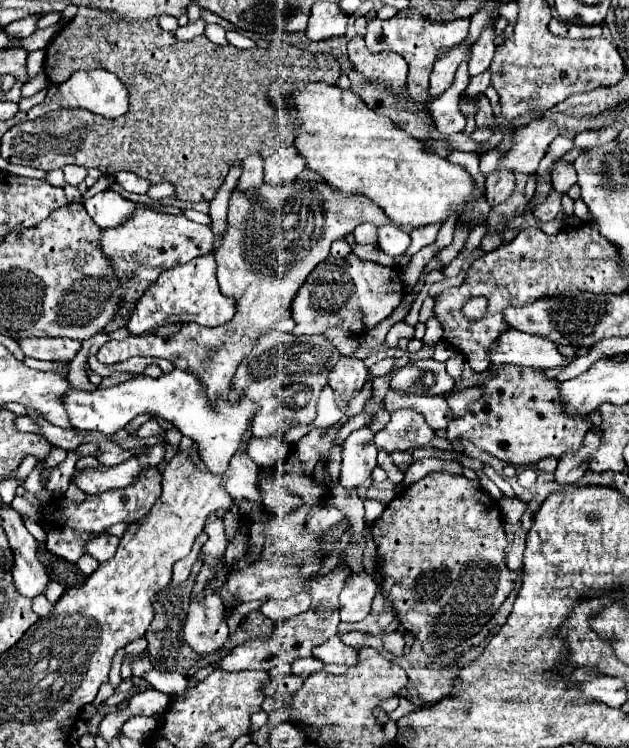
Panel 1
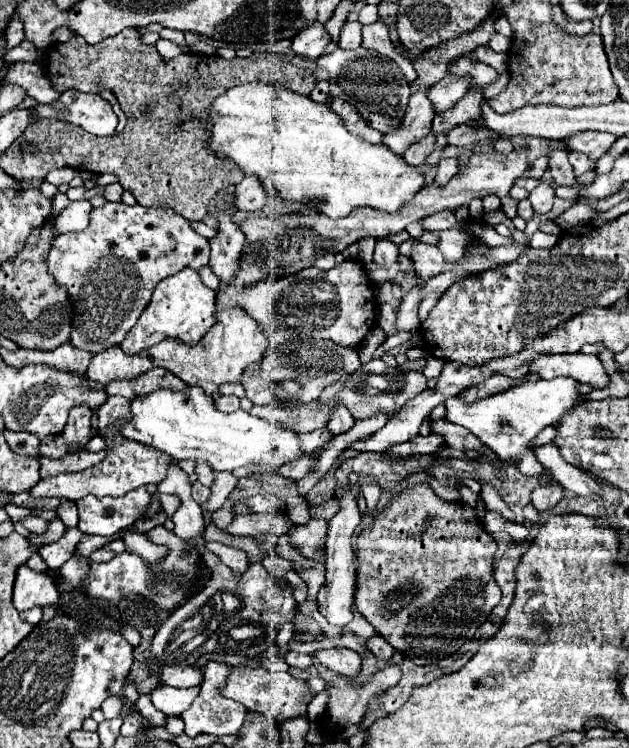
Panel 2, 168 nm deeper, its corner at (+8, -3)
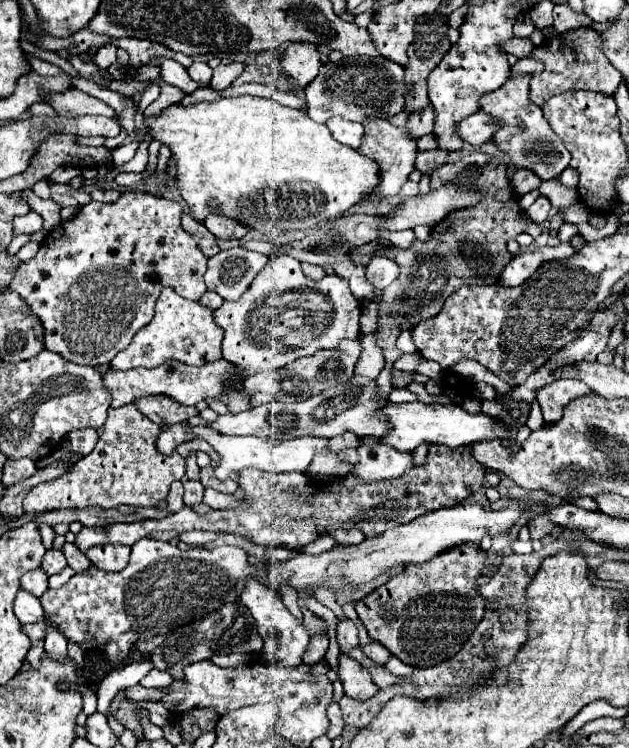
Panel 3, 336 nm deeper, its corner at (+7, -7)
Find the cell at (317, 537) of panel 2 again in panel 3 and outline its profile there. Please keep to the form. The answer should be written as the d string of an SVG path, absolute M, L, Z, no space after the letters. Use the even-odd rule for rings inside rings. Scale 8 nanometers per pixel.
M319 587L315 590L315 598L324 606L328 607L334 612L338 620L345 618L345 614L340 606L336 602L334 593L326 587Z

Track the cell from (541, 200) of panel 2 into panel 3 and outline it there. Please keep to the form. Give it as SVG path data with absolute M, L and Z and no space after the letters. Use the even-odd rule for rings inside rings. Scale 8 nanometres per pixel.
M541 195L541 197L527 209L527 215L529 215L529 219L531 219L533 223L543 223L543 221L549 219L549 209L551 209L549 199Z

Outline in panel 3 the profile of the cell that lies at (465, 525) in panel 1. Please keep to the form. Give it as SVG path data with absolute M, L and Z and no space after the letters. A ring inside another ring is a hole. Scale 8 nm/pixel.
M461 545L453 551L447 551L445 555L439 555L437 559L431 559L429 563L423 563L421 567L407 567L405 571L393 575L385 585L375 589L371 595L357 601L357 617L365 625L369 637L387 647L403 663L411 667L433 667L443 663L459 653L469 633L473 627L477 627L485 613L485 599L481 599L477 591L477 577L481 577L485 559L487 557L479 551L479 547Z

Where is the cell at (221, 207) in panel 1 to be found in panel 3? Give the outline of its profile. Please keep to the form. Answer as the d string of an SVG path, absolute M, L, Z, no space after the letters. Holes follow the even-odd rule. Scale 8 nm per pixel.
M207 291L203 297L201 297L201 301L199 301L203 307L207 307L207 309L211 309L211 311L215 311L215 309L219 309L221 305L223 305L223 299L217 295L217 293L213 293L213 291Z

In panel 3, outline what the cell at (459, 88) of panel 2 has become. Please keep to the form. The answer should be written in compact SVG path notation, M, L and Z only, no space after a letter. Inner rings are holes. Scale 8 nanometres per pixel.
M425 107L425 111L421 111L419 115L411 115L405 123L405 129L409 131L409 135L413 139L421 139L423 135L433 133L433 123L435 123L435 115L433 115L433 107Z

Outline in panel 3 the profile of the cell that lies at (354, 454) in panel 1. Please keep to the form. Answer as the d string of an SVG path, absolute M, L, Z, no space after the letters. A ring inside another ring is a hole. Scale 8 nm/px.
M351 619L339 621L339 625L337 625L337 643L339 643L339 653L349 653L351 649L359 647L357 627L353 625Z

